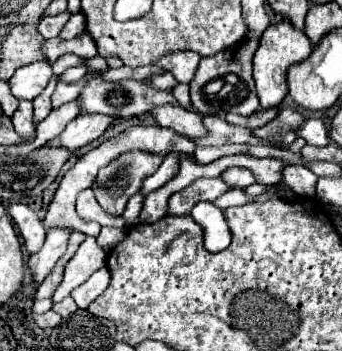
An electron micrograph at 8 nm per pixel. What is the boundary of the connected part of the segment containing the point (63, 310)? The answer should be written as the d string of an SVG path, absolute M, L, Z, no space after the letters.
M66 297L64 301L60 301L60 303L54 303L54 307L52 307L56 313L60 313L62 317L68 317L70 313L74 313L78 307L76 307L76 303L74 303L74 299L72 297Z

